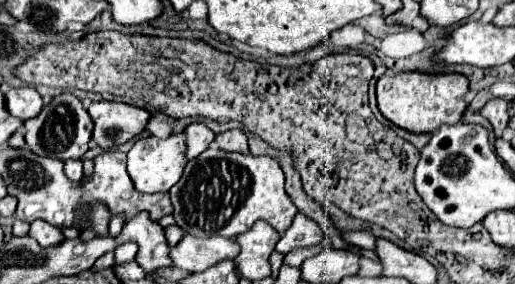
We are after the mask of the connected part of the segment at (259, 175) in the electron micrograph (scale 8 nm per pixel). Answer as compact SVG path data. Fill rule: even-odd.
M208 148L198 158L190 160L178 184L170 190L170 196L176 224L186 234L194 236L236 238L250 230L256 220L266 220L284 234L298 212L284 190L284 172L276 158L234 154L218 148Z

